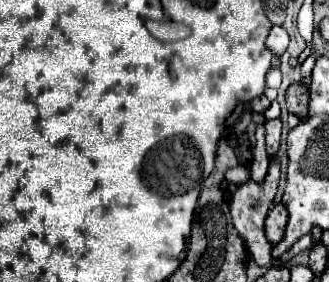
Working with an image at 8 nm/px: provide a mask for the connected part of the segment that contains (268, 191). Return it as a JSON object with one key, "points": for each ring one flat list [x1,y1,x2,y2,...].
{"points":[[271,160,269,164,269,170,263,178,263,182,255,182,255,180,247,180,243,184,237,186,237,190,233,192,233,198,231,198,231,218,233,218,233,226,237,230,237,234,241,236,241,240,245,242,245,248,247,248,247,254,249,258,257,264,257,266,267,266,271,264,271,242,265,238,265,232,263,232,263,224,265,224,265,218,273,206,273,198,277,194,277,186,279,186,279,176,281,176,281,166,279,166,279,160]]}

